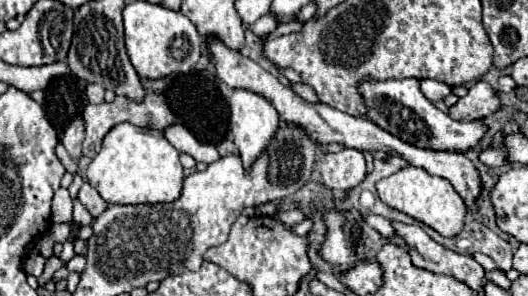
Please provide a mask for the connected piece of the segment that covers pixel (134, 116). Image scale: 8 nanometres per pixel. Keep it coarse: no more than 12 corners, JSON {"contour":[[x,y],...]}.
{"contour":[[161,94],[117,96],[83,110],[83,154],[93,158],[119,122],[163,130],[175,124]]}

